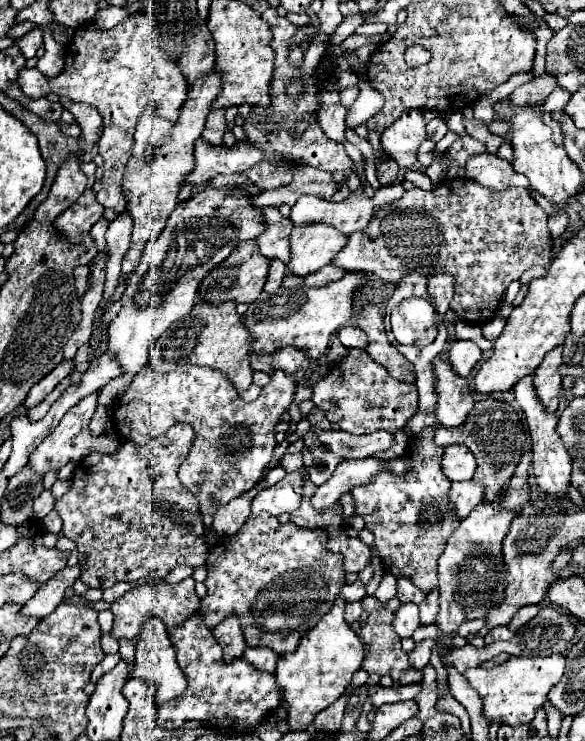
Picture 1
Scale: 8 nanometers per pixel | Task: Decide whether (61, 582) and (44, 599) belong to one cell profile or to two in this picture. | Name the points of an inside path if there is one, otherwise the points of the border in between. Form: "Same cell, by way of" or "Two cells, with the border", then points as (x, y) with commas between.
Same cell, by way of (50, 589)

